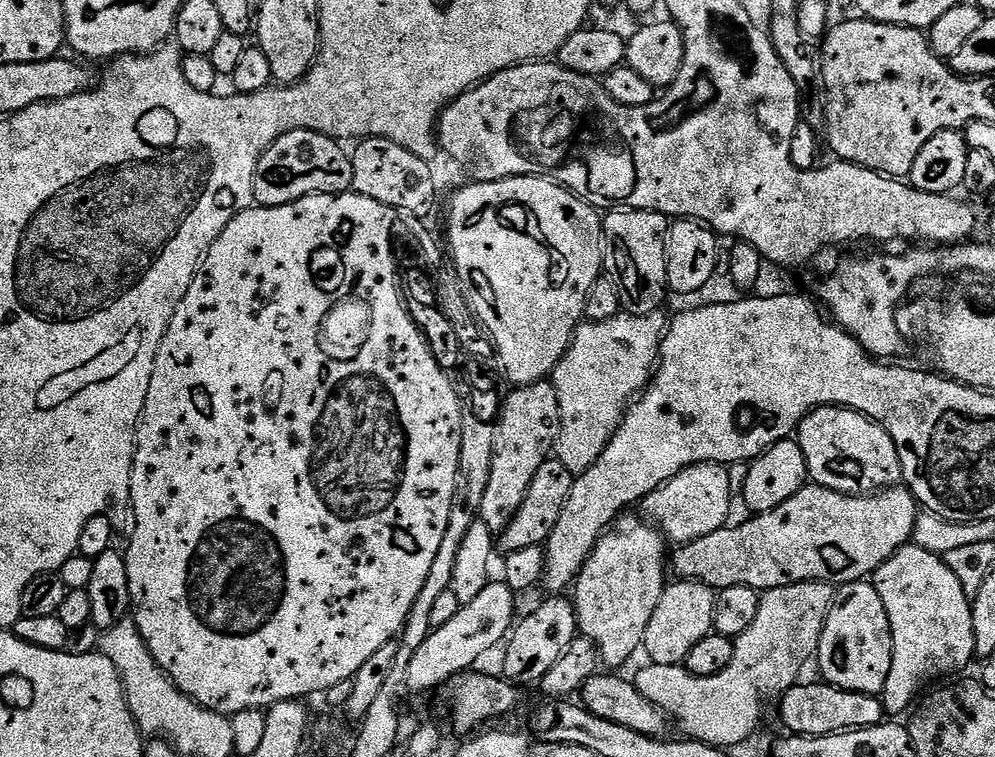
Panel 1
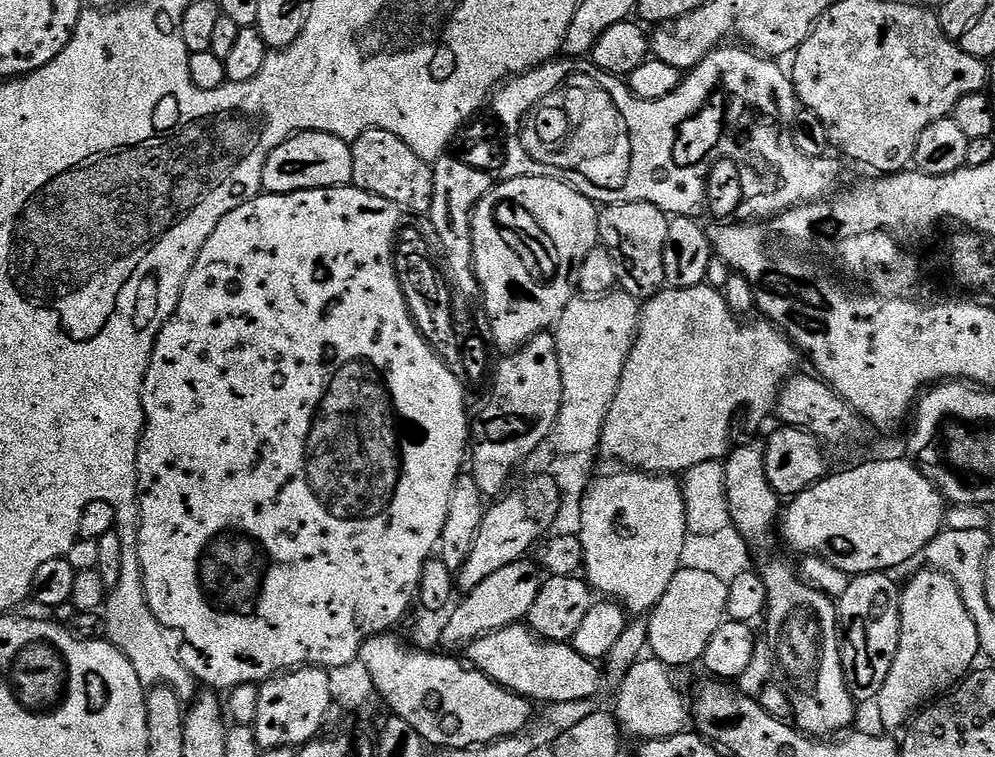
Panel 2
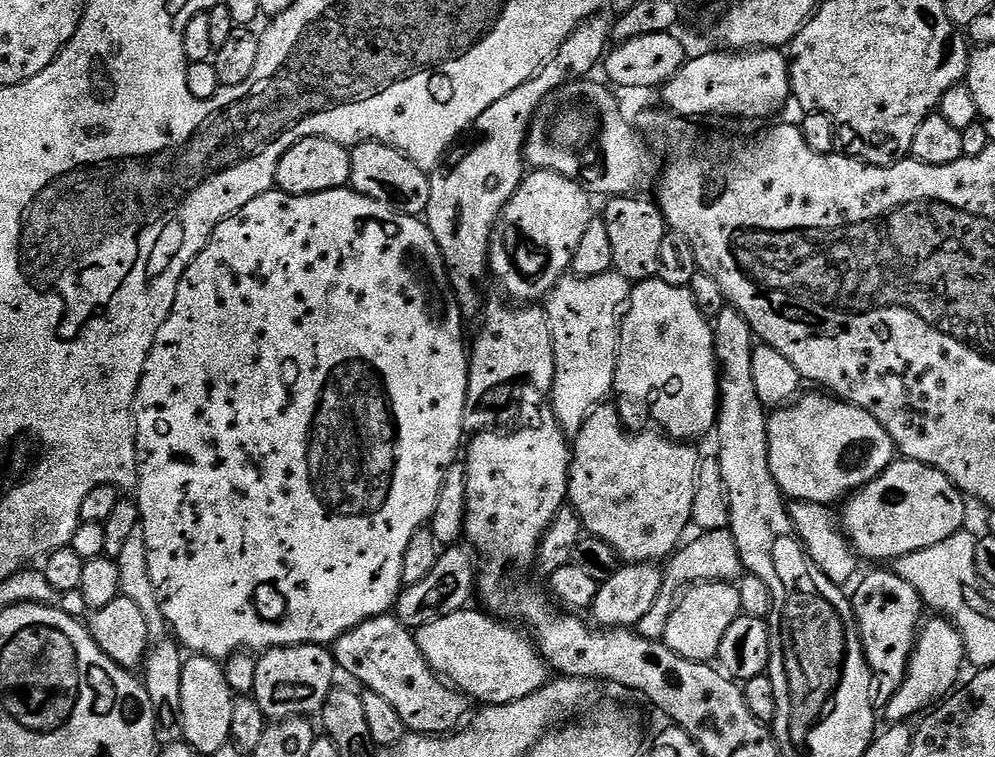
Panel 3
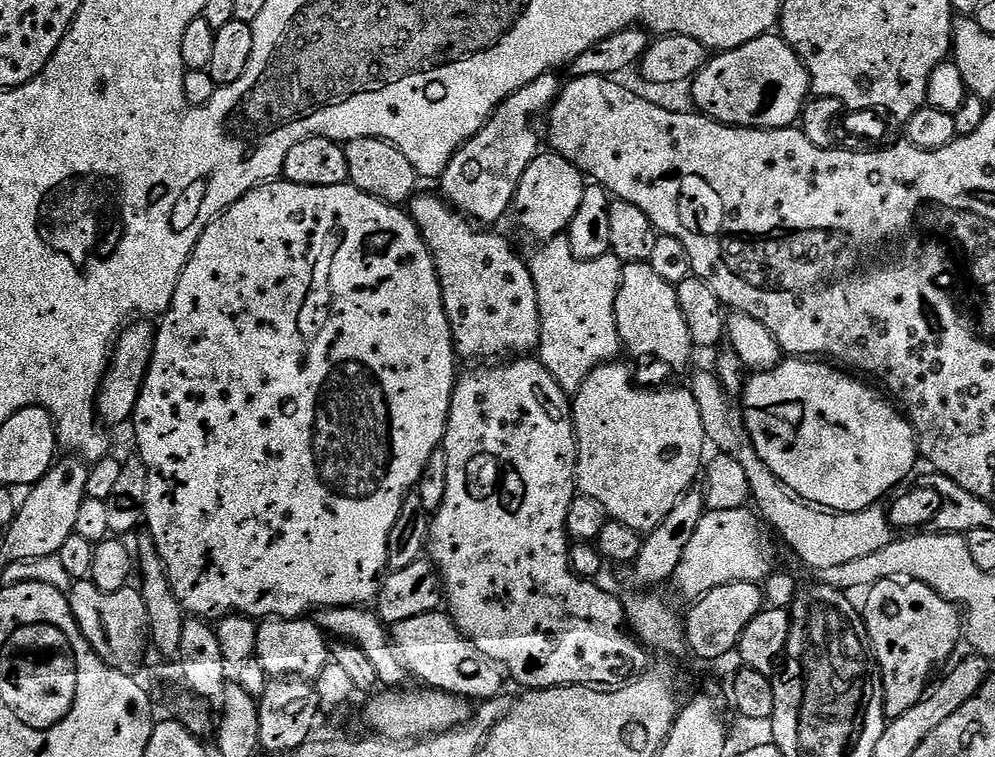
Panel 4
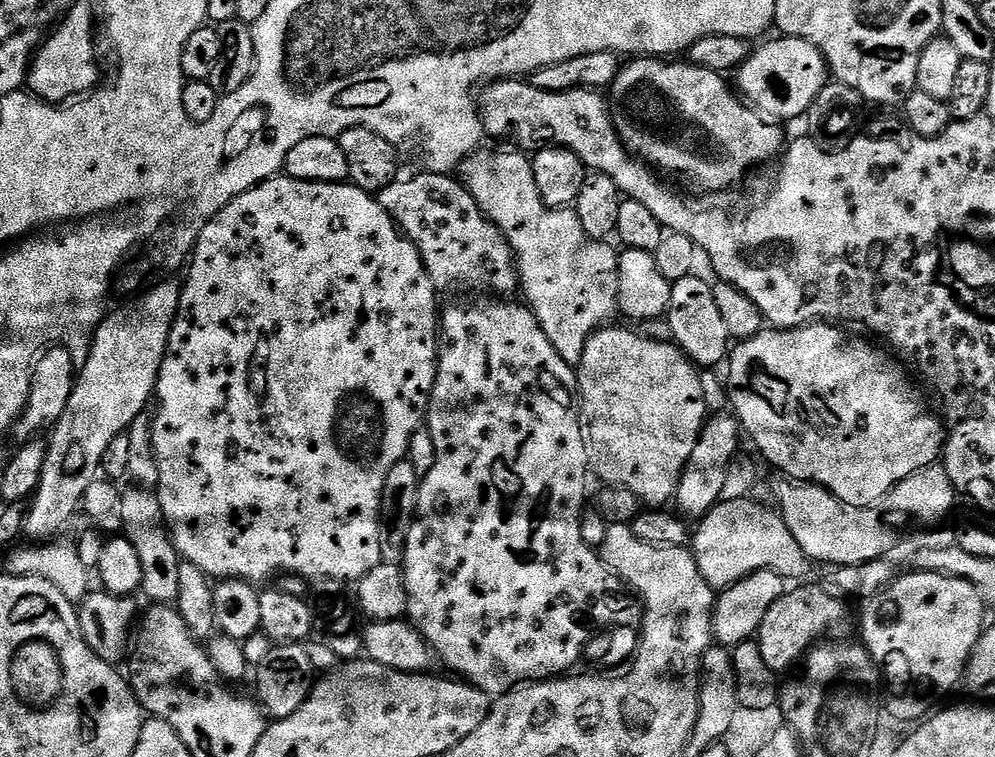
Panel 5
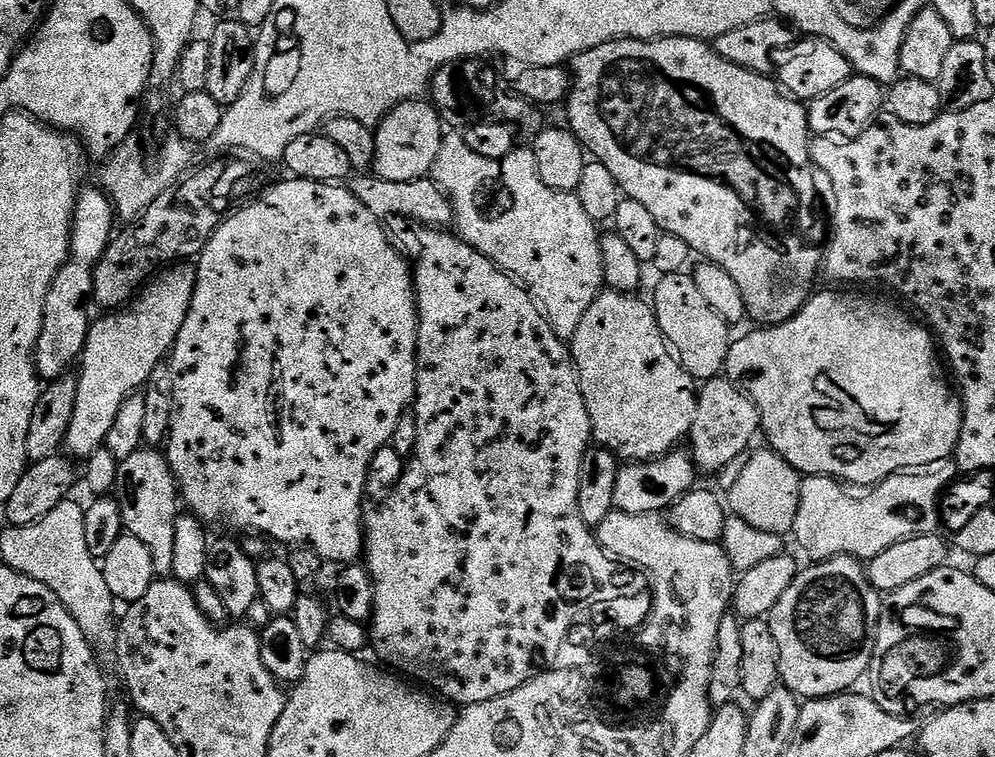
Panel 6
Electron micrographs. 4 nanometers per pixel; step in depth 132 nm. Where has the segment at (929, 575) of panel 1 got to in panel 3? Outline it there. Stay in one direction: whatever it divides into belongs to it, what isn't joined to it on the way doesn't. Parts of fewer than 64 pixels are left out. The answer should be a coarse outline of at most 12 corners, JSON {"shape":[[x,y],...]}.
{"shape":[[942,616],[925,621],[889,723],[921,715],[956,687],[966,657]]}

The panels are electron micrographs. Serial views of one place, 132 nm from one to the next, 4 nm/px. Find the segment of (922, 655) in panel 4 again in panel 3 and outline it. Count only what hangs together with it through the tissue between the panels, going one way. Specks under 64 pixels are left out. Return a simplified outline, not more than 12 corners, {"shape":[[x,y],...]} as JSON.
{"shape":[[895,571],[851,593],[877,705],[903,684],[922,624]]}

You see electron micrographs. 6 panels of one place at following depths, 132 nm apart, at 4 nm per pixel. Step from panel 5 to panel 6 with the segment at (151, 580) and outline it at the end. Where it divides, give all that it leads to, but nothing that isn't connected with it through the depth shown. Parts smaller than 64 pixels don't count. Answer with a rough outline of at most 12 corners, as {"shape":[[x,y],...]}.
{"shape":[[167,455],[121,460],[114,496],[125,533],[171,577],[181,515]]}

